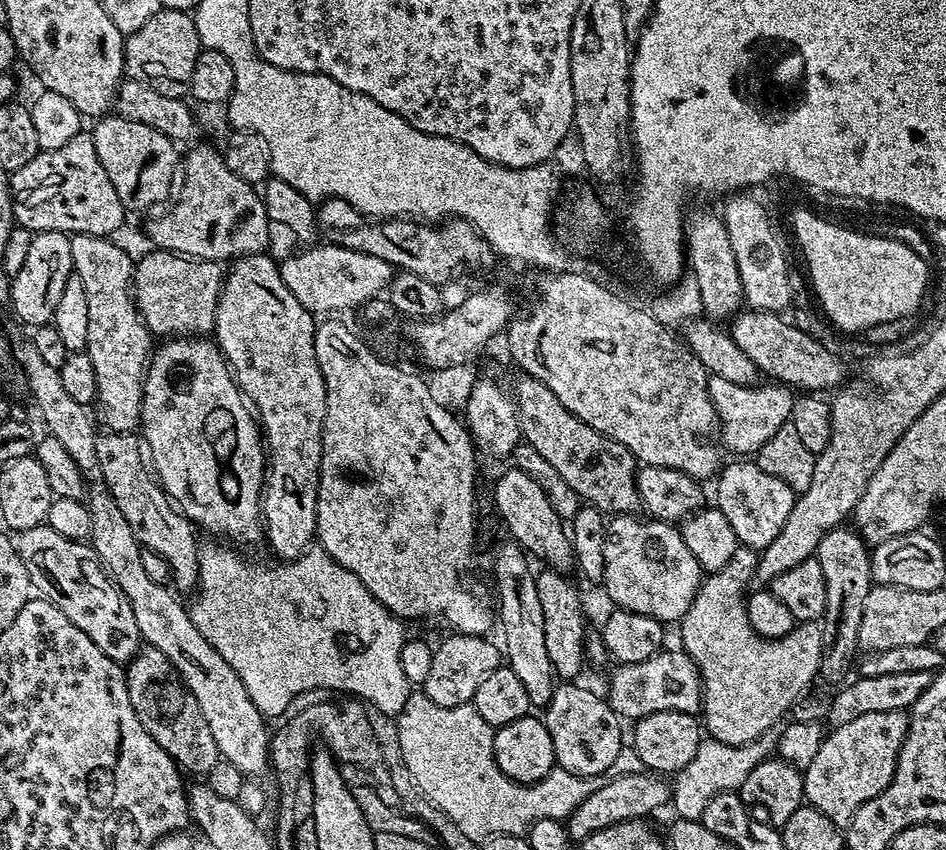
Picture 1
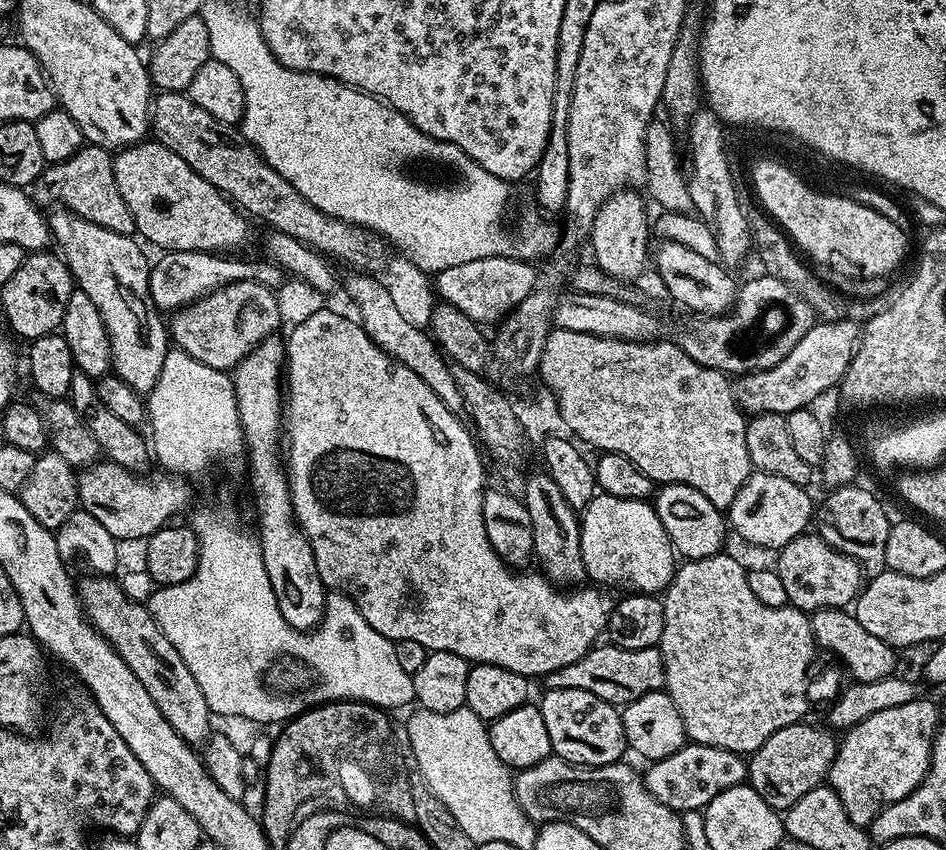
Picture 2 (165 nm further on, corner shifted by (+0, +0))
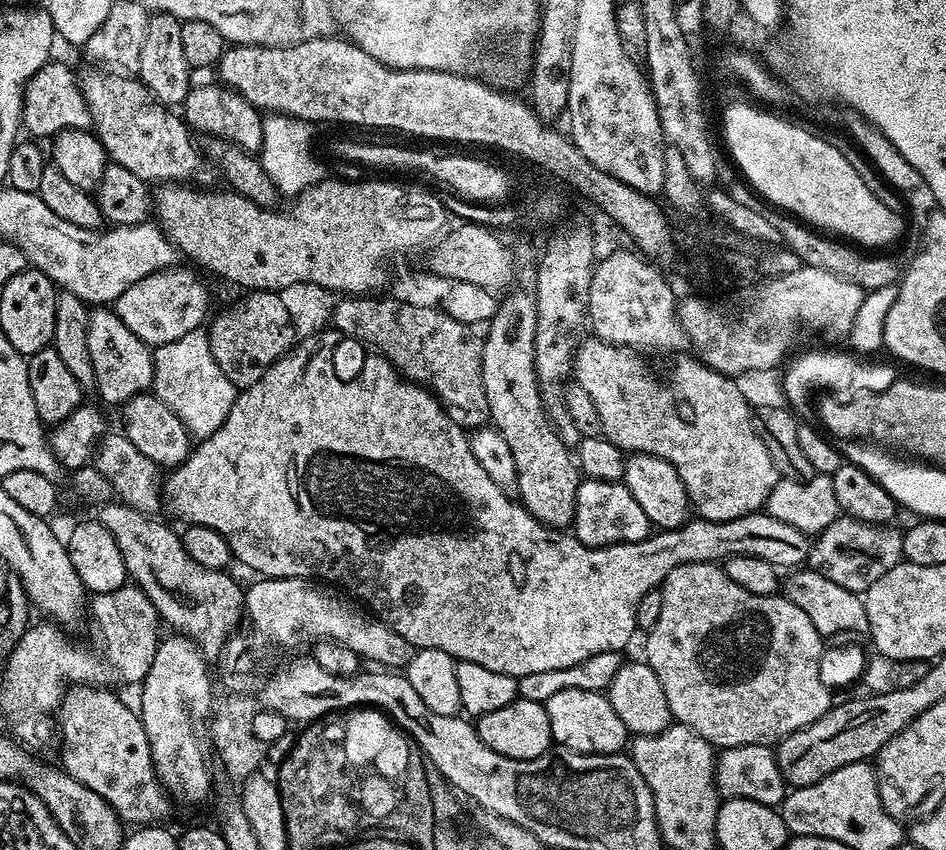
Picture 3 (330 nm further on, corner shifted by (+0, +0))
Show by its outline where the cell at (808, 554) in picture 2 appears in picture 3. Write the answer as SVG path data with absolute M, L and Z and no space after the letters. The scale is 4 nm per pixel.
M841 514L811 541L807 563L815 571L830 578L830 582L838 582L838 586L862 594L867 588L874 586L874 582L878 582L878 578L886 574L886 570L901 563L904 554L903 541L899 527L876 527L856 520L853 516Z

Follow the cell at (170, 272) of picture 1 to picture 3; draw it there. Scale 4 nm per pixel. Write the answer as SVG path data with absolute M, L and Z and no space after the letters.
M249 291L245 296L248 297L238 301L233 308L212 316L206 328L214 362L222 366L222 374L226 374L238 390L254 386L276 360L294 347L298 336L279 294Z

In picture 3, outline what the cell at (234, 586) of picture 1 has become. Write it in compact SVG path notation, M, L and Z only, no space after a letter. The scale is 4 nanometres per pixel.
M197 330L175 339L174 342L156 346L152 354L152 361L154 362L154 378L151 391L181 419L182 426L185 427L189 436L197 441L212 436L214 430L218 430L218 426L226 422L230 414L230 406L234 406L236 401L238 389L232 385L230 378L226 378L226 374L222 374L222 366L214 362L214 354L210 354L207 331Z

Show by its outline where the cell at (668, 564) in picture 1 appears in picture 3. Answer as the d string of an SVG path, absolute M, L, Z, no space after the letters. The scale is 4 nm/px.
M581 479L576 495L576 519L574 534L586 546L601 548L607 544L634 543L646 539L650 535L650 525L642 506L630 494L630 490L622 482L598 482Z

